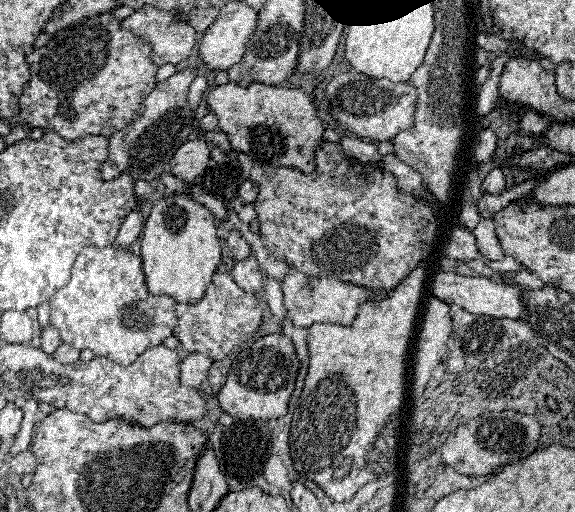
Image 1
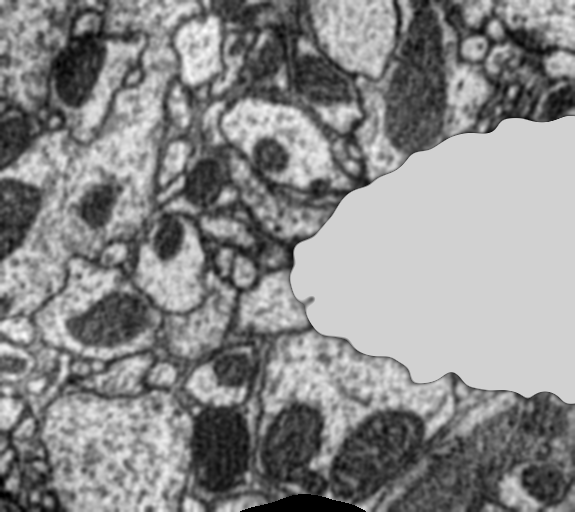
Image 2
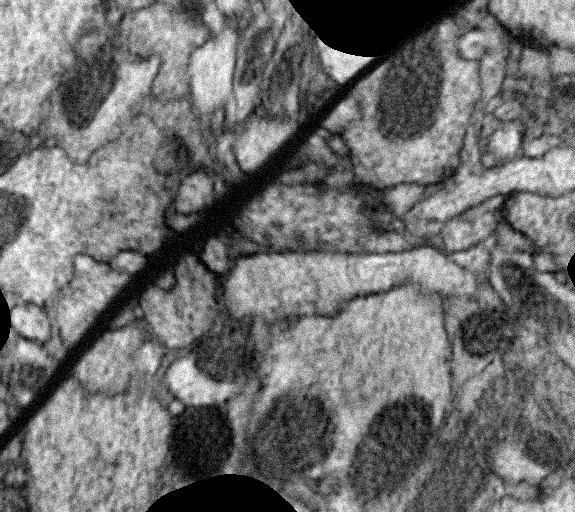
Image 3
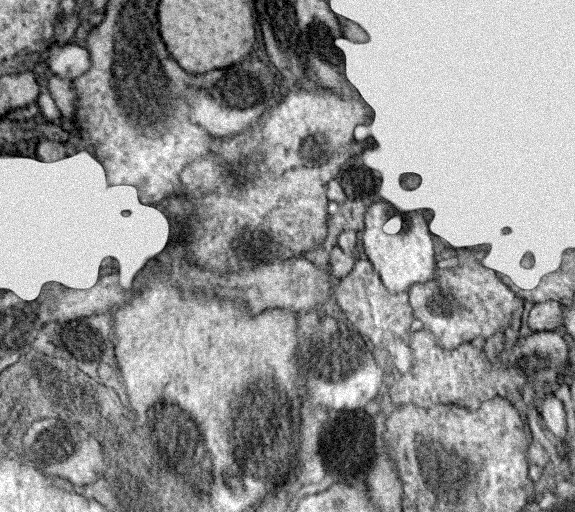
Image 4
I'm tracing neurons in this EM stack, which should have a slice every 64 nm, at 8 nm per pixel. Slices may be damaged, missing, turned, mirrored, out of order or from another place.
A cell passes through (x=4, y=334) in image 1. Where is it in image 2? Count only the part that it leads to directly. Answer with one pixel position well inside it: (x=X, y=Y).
(x=17, y=330)

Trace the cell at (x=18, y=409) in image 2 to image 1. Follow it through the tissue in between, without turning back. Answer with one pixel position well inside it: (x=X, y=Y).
(x=9, y=418)

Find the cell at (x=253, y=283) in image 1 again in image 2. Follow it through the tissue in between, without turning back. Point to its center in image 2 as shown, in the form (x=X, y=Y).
(x=244, y=270)

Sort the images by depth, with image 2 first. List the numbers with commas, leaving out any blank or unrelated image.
2, 3, 4, 1

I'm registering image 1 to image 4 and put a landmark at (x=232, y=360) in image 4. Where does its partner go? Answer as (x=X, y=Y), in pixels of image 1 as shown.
(x=362, y=366)

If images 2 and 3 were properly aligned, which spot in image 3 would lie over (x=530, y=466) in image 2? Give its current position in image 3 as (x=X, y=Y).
(x=533, y=432)

